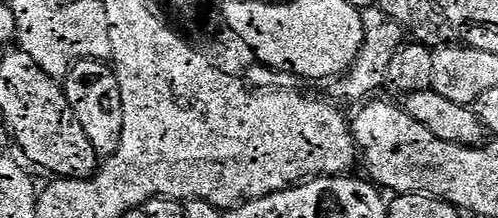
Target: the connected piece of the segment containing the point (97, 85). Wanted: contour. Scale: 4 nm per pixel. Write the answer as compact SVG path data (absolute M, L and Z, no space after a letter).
M78 59L70 66L69 74L64 76L63 86L65 95L84 125L85 132L91 137L98 156L108 157L115 154L121 144L125 124L125 110L121 104L121 86L116 70L108 62L99 59Z

